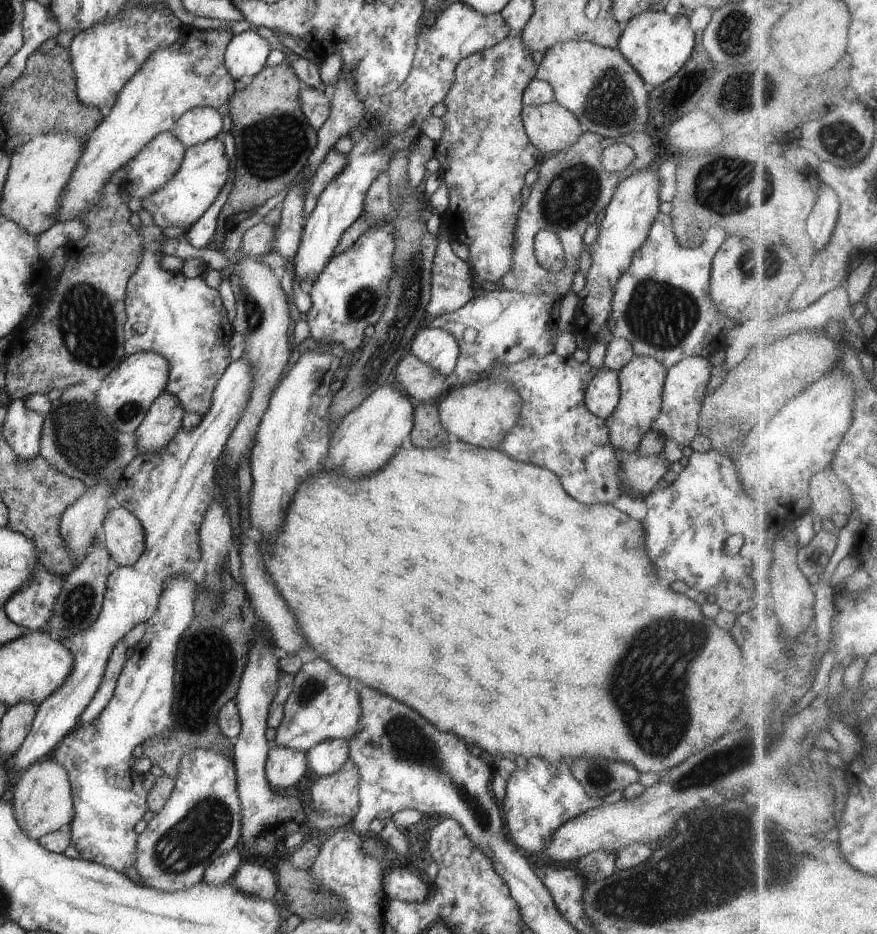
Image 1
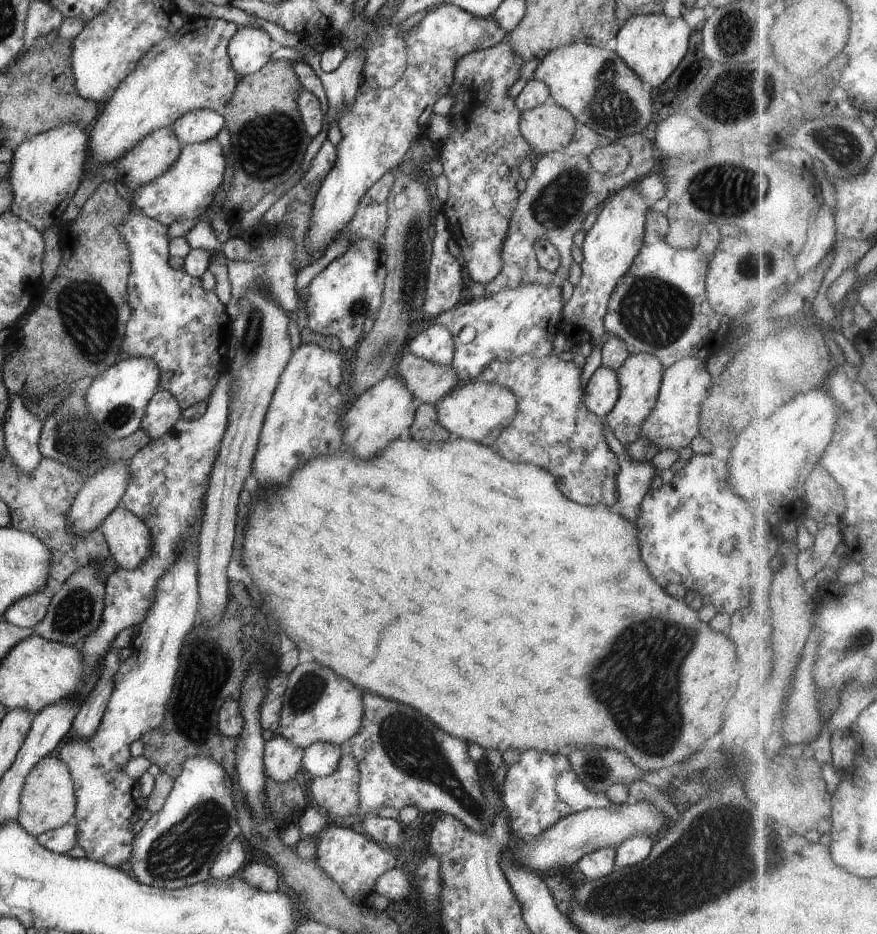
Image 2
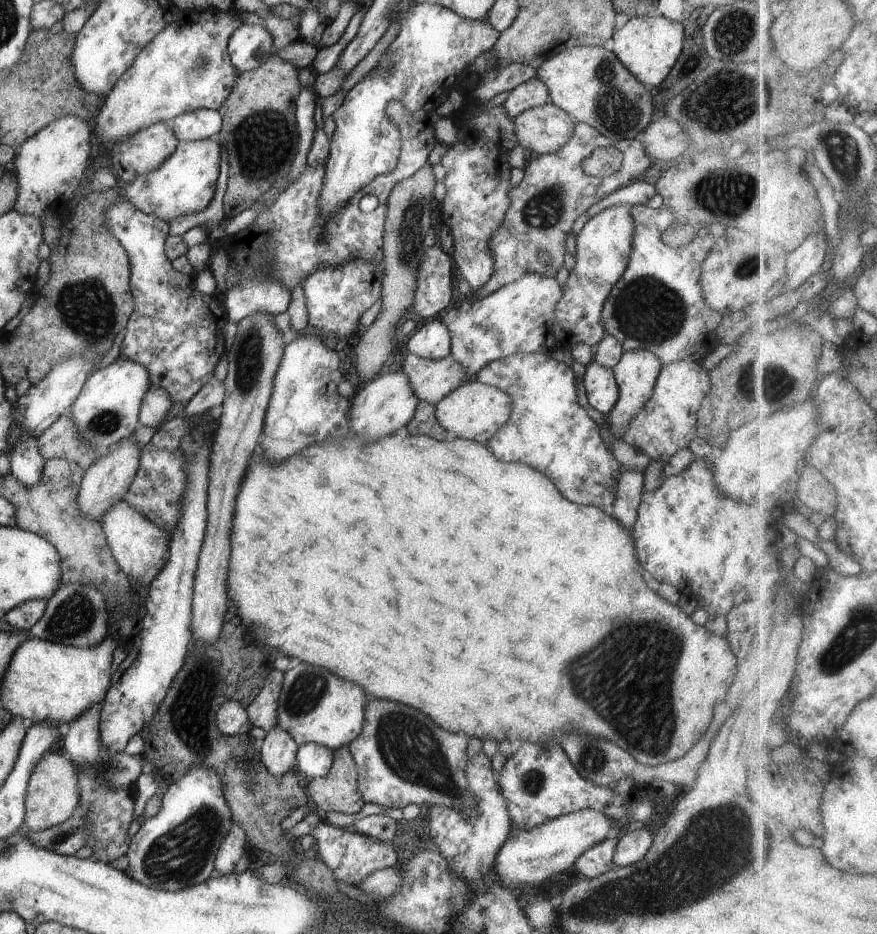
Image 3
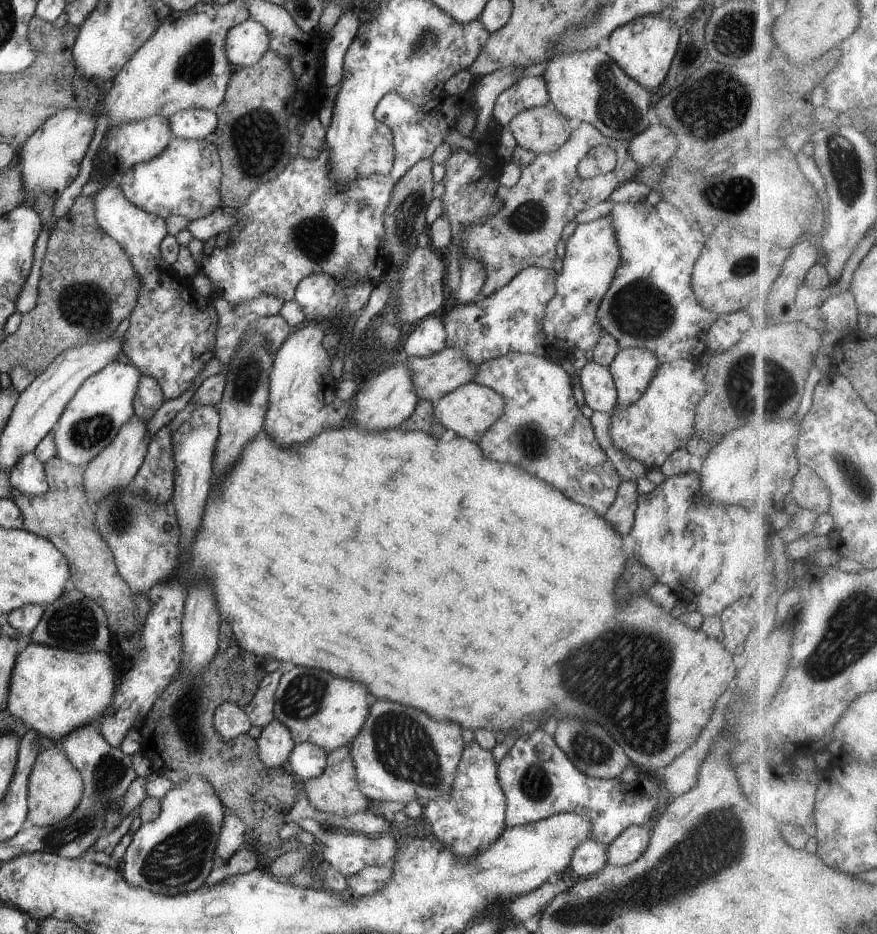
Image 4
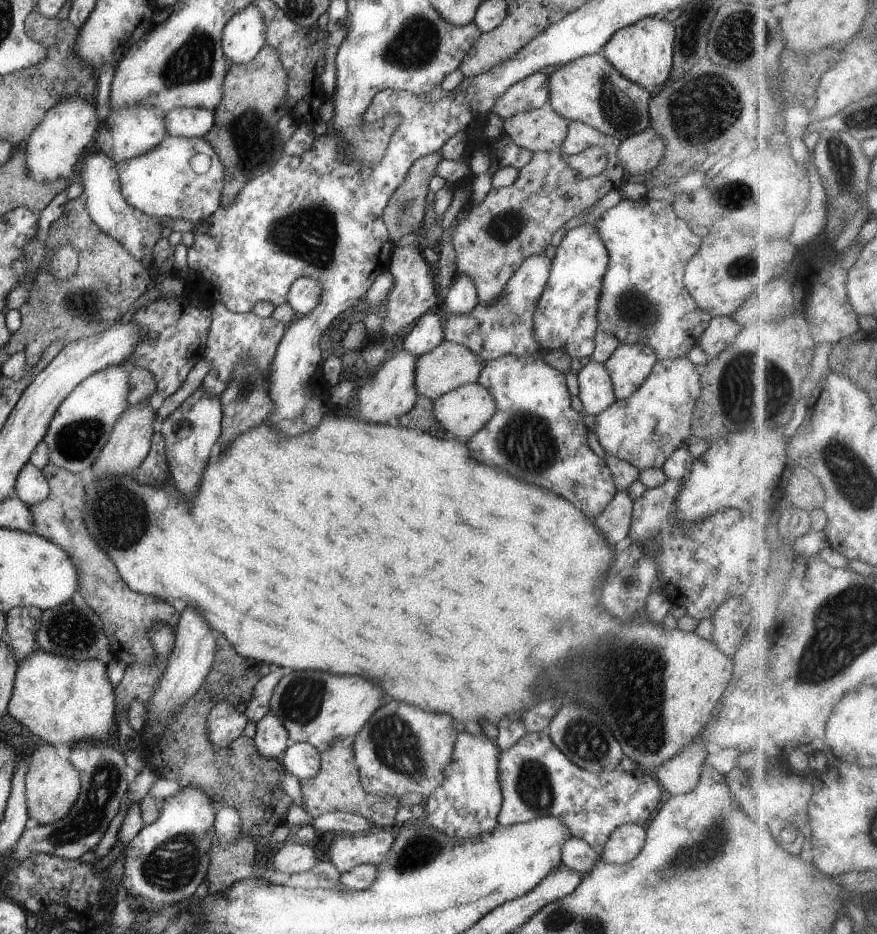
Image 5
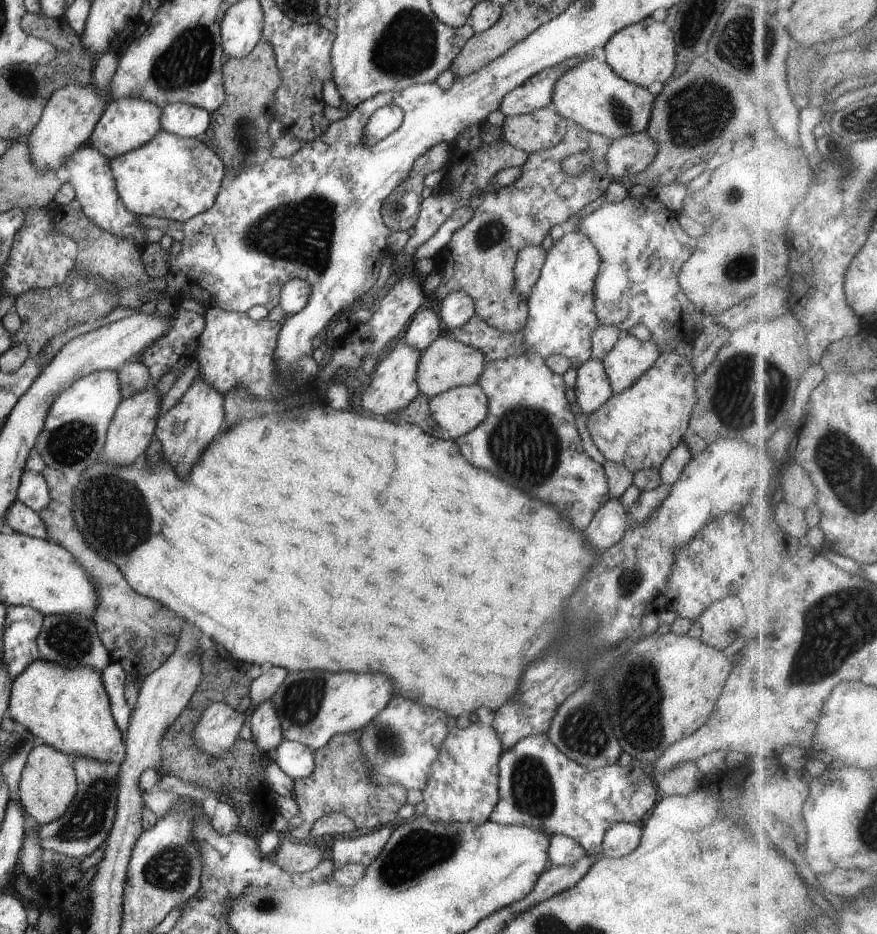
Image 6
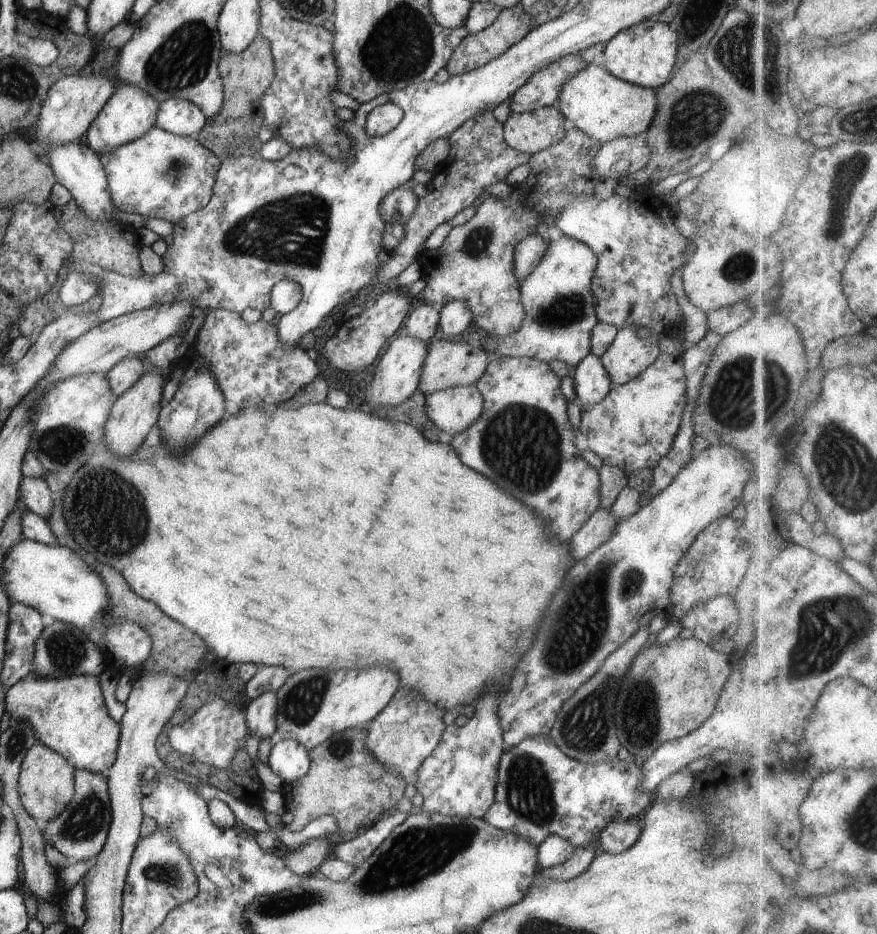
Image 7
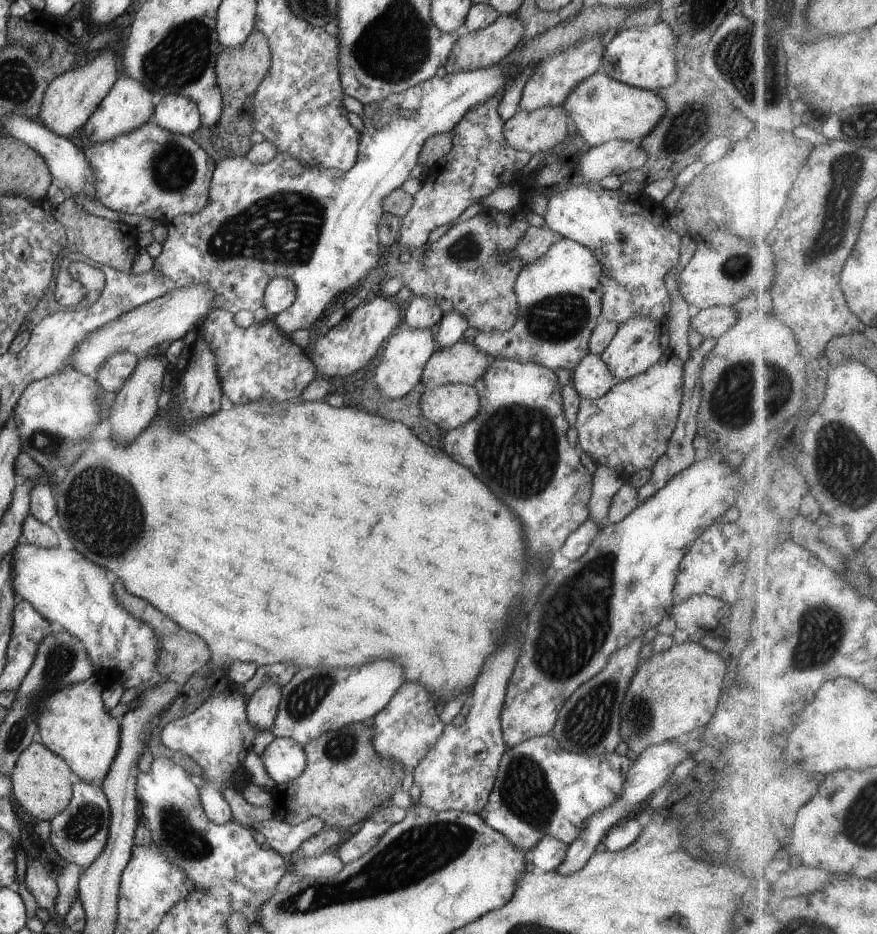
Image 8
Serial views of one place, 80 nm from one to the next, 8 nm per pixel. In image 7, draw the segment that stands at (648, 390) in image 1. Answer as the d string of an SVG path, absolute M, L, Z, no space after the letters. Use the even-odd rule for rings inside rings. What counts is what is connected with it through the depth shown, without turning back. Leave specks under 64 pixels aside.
M625 327L618 330L614 342L600 357L613 387L636 378L661 353L658 333L651 331L648 338L639 338L635 329L636 327Z

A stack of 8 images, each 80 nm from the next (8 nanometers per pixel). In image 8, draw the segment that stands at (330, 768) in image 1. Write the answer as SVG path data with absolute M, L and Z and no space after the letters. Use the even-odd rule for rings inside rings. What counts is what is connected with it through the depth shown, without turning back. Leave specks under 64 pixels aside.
M286 737L275 738L261 756L268 774L277 782L289 783L298 778L307 765L302 745Z

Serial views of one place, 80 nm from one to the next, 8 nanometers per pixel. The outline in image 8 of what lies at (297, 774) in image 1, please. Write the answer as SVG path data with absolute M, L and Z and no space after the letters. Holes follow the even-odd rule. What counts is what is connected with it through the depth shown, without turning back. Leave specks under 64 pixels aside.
M265 683L247 698L245 706L247 721L259 732L270 730L281 700L282 687L274 683Z

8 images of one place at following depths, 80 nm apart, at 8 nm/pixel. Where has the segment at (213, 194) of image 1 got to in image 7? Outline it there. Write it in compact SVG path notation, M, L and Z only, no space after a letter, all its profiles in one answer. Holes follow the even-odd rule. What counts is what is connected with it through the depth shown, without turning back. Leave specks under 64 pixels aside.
M156 126L139 139L99 157L118 211L162 218L174 225L210 202L222 161L196 138L175 135Z

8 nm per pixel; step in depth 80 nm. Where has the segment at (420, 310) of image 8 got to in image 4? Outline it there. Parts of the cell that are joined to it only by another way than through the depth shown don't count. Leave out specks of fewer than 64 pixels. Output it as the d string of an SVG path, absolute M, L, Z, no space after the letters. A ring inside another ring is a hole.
M433 315L423 318L403 345L410 357L429 357L446 347L447 334L443 320Z

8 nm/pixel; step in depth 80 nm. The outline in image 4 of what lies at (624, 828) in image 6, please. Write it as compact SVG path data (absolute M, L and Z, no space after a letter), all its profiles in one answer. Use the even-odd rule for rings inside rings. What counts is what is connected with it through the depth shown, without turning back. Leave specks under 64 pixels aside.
M630 825L607 848L607 862L610 865L624 866L638 860L648 848L651 831L648 827Z

